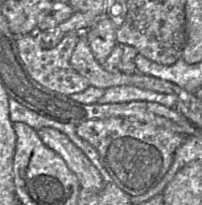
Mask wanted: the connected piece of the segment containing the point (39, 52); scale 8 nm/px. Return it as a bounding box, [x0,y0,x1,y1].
[17,33,90,96]

